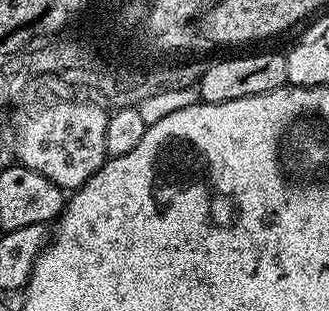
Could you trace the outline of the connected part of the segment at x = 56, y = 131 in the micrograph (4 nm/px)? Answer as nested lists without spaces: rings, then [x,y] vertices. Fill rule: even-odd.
[[[84,102],[85,104],[49,104],[46,108],[41,108],[38,112],[33,112],[30,116],[25,116],[17,124],[17,160],[16,163],[27,170],[35,170],[35,174],[43,174],[51,182],[55,182],[62,190],[76,190],[82,188],[89,178],[102,168],[106,162],[105,143],[107,142],[107,122],[109,112],[100,104]]]

